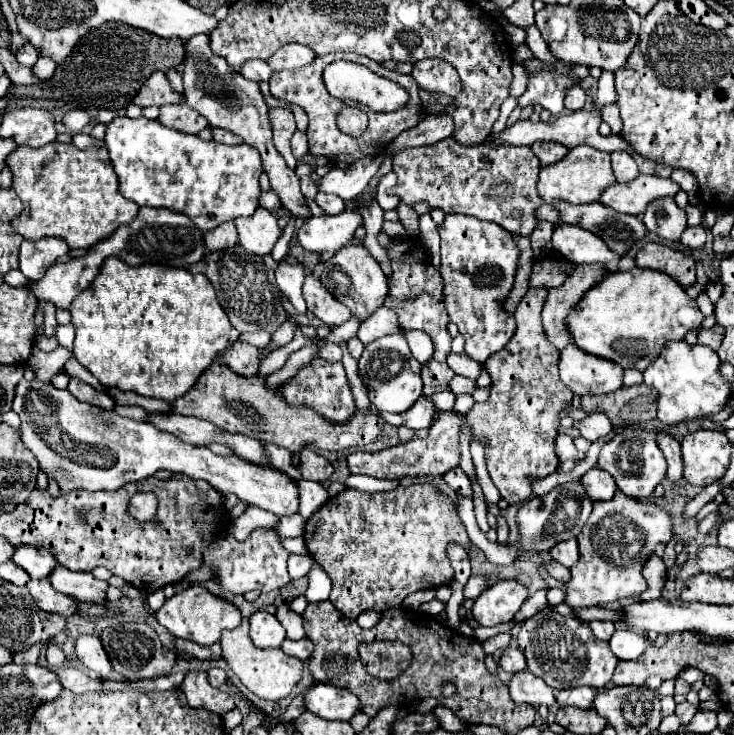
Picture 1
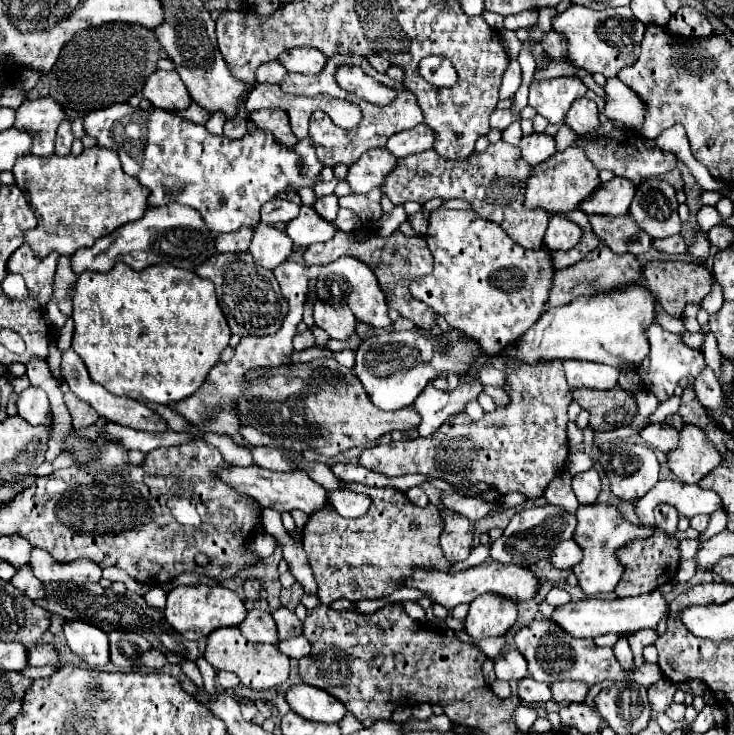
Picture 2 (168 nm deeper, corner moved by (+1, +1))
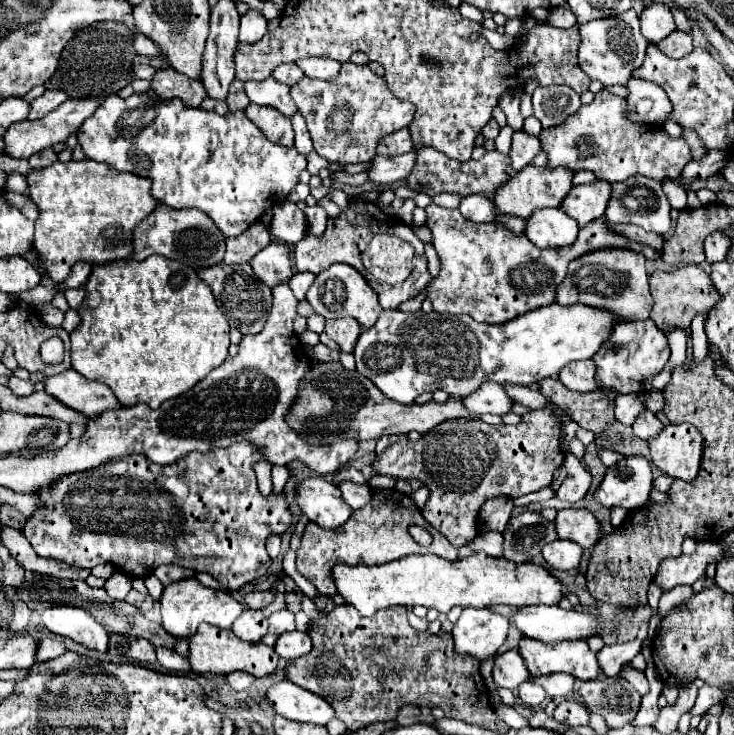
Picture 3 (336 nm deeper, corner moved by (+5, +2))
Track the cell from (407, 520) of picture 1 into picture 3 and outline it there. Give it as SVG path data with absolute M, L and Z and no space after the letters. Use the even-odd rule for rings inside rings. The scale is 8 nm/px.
M381 489L381 491L373 491L373 501L357 509L351 515L351 519L339 529L321 529L317 523L307 523L305 533L301 537L301 547L297 551L297 571L305 579L309 579L323 595L335 595L337 591L331 581L331 567L335 563L379 565L379 563L389 563L393 559L401 559L403 555L409 555L409 553L429 553L429 549L417 545L415 539L409 535L411 525L425 527L433 535L431 553L451 561L457 559L457 549L447 541L447 537L439 535L439 531L423 519L419 507L413 503L409 495L399 493L397 489Z

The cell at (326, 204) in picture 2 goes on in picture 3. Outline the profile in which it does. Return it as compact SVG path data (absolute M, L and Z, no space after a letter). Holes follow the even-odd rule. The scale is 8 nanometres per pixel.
M313 205L313 207L305 209L305 215L307 215L307 233L315 235L315 237L323 235L323 231L327 227L327 219L329 219L329 215L325 213L325 209Z

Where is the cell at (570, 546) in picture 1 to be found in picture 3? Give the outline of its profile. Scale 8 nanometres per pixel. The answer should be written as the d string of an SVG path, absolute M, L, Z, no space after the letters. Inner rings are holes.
M555 541L543 547L541 553L543 553L543 559L549 563L549 567L557 571L569 571L579 567L583 549L571 541Z

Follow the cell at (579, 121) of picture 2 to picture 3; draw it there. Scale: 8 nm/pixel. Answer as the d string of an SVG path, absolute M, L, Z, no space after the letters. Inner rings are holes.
M601 91L593 103L583 105L565 123L543 129L539 135L541 149L547 153L547 169L569 167L575 171L593 171L597 179L613 183L625 181L633 175L645 175L661 181L663 177L679 177L683 167L693 159L691 149L683 137L671 137L665 129L655 125L639 125L627 117L627 101L623 97Z

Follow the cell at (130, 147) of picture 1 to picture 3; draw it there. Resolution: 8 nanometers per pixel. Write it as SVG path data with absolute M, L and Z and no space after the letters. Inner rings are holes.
M153 89L141 95L133 93L127 99L109 95L103 105L83 121L77 135L85 157L139 177L149 177L153 181L151 195L159 199L159 203L173 209L203 209L227 237L241 235L251 223L261 219L267 207L287 199L289 191L299 183L299 173L307 167L305 155L297 153L297 149L269 143L259 127L245 117L245 111L217 115L215 111L187 107L181 99L159 99Z

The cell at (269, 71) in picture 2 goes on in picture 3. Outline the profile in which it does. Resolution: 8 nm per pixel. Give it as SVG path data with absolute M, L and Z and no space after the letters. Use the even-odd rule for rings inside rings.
M289 63L289 65L279 65L275 71L273 71L273 77L285 85L295 85L299 83L305 73L295 65L295 63Z

